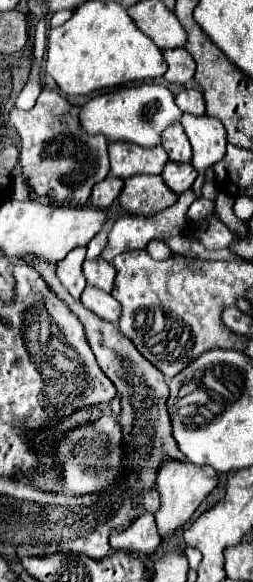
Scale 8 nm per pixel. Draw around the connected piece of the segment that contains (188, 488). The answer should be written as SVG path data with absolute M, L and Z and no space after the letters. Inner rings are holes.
M167 459L161 463L159 471L157 471L157 487L161 493L161 507L155 513L157 519L157 529L161 537L173 535L183 523L187 523L191 519L191 515L195 513L195 509L201 505L201 501L215 489L215 485L219 483L217 471L211 465L193 465L187 461L177 461L177 459Z

